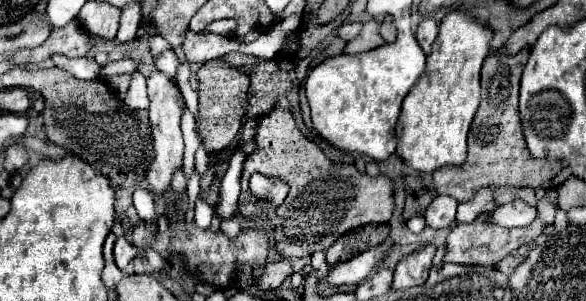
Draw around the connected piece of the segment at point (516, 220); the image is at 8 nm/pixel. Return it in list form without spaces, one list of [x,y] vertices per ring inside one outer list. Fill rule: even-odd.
[[[514,200],[504,206],[498,206],[490,214],[488,222],[504,226],[504,228],[514,228],[514,226],[530,226],[534,218],[536,218],[536,208],[524,204],[522,200]]]

